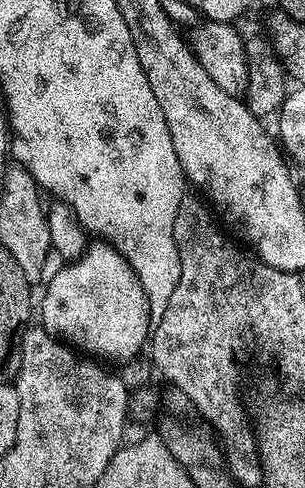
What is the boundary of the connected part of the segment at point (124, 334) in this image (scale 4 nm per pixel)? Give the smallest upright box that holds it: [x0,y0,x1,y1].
[38,243,153,363]

